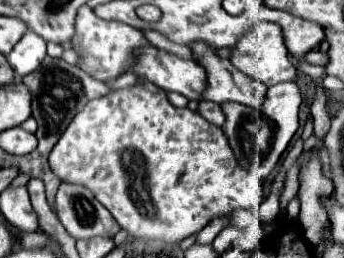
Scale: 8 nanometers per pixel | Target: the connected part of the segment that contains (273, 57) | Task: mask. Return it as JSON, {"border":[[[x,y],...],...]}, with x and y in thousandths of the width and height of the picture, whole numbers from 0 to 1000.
{"border":[[[750,85],[750,93],[738,93],[733,116],[715,116],[698,140],[692,171],[680,178],[680,194],[669,209],[669,240],[709,287],[773,326],[773,341],[814,326],[814,318],[849,318],[860,302],[860,264],[837,233],[837,202],[831,202],[826,155],[820,155],[820,109],[808,109],[808,93],[797,93],[797,85]]]}

